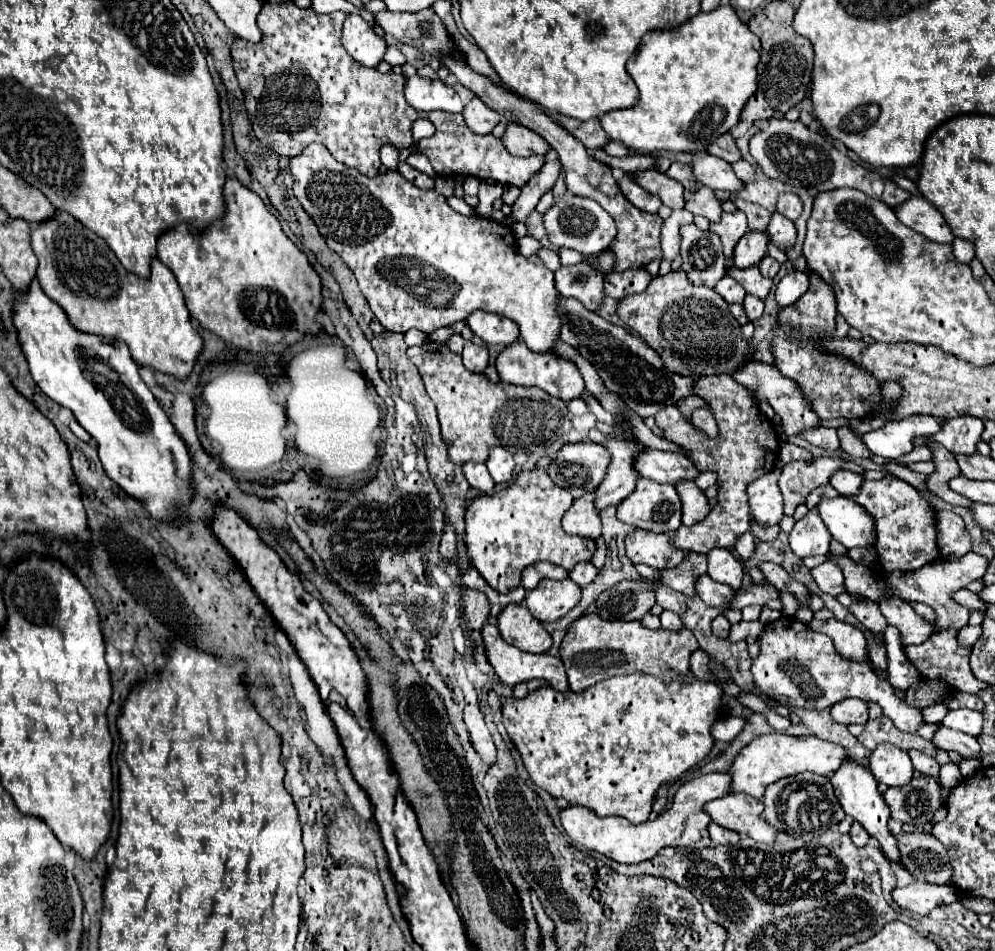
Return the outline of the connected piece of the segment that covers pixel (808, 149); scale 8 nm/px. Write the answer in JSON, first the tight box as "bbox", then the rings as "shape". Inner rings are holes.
{"bbox":[750,119,910,207],"shape":[[[770,119],[768,127],[758,131],[750,139],[750,155],[758,161],[758,165],[768,177],[788,183],[792,187],[806,187],[812,193],[850,187],[850,189],[860,189],[866,195],[878,197],[890,207],[898,207],[906,199],[910,199],[910,193],[900,189],[894,181],[882,179],[878,173],[872,173],[862,165],[854,163],[846,153],[836,149],[828,137],[808,129],[800,121]]]}

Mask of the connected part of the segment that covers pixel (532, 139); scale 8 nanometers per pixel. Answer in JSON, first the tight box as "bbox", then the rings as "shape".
{"bbox":[502,123,550,157],"shape":[[[508,123],[506,133],[502,137],[504,147],[508,153],[524,157],[524,155],[546,155],[550,151],[548,143],[536,135],[532,129],[518,125],[518,123]]]}

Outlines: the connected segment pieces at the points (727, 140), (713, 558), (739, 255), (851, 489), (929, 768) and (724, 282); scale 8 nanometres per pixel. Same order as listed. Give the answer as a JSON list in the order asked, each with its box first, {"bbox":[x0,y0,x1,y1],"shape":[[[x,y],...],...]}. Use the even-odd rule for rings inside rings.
[{"bbox":[708,135,742,163],"shape":[[[720,135],[720,139],[716,143],[712,143],[712,147],[708,147],[708,153],[716,155],[716,157],[728,161],[728,163],[734,163],[742,157],[740,149],[736,147],[736,141],[732,139],[732,135]]]},{"bbox":[708,549,744,589],"shape":[[[712,549],[708,553],[708,575],[718,583],[738,589],[744,579],[744,567],[730,549]]]},{"bbox":[730,231,768,269],"shape":[[[748,231],[734,247],[734,255],[730,259],[732,267],[738,269],[746,269],[752,265],[758,265],[760,259],[766,255],[766,247],[768,247],[768,235],[766,233],[756,233],[756,231]]]},{"bbox":[830,471,864,497],"shape":[[[836,471],[836,475],[832,475],[830,485],[842,495],[842,497],[852,497],[860,493],[860,487],[864,483],[864,475],[860,473],[852,473],[852,471]]]},{"bbox":[908,749,940,777],"shape":[[[910,749],[908,755],[912,757],[914,769],[918,769],[918,771],[922,771],[922,773],[926,773],[926,775],[938,777],[938,769],[940,769],[940,765],[938,765],[938,761],[936,761],[934,757],[928,757],[928,755],[924,755],[924,753],[918,751],[918,749]]]},{"bbox":[714,275,746,303],"shape":[[[724,275],[714,289],[716,289],[716,293],[722,295],[728,303],[742,303],[744,297],[746,297],[744,287],[742,287],[736,279],[732,279],[730,275]]]}]

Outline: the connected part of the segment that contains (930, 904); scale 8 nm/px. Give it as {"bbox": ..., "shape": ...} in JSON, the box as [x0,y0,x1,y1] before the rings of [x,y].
{"bbox":[892,881,960,915],"shape":[[[914,881],[906,887],[896,887],[892,891],[892,897],[904,911],[928,915],[934,907],[958,901],[960,893],[954,885],[932,885],[924,881]]]}

